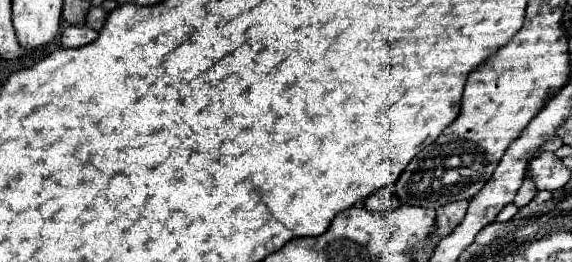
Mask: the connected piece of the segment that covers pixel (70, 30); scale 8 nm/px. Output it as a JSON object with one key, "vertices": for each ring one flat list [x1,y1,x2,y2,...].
{"vertices":[[78,24,78,26,66,26,60,34,60,44,64,48,80,48,86,46,90,42,94,42,98,38,98,32,88,28,86,24]]}

